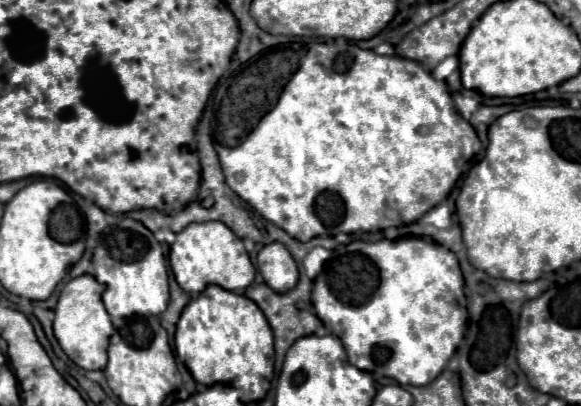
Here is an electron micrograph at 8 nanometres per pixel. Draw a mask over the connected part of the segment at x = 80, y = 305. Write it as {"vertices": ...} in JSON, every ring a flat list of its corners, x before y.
{"vertices":[[84,274,78,278,72,278,60,294,60,300,54,308,54,336,58,338,62,350,70,356,70,360,74,360,80,368,84,370,102,370,108,362,106,356,106,348,108,348,108,340,110,340,110,332,112,322,110,316,102,304,102,286,98,284,98,280,94,280,94,276]]}

